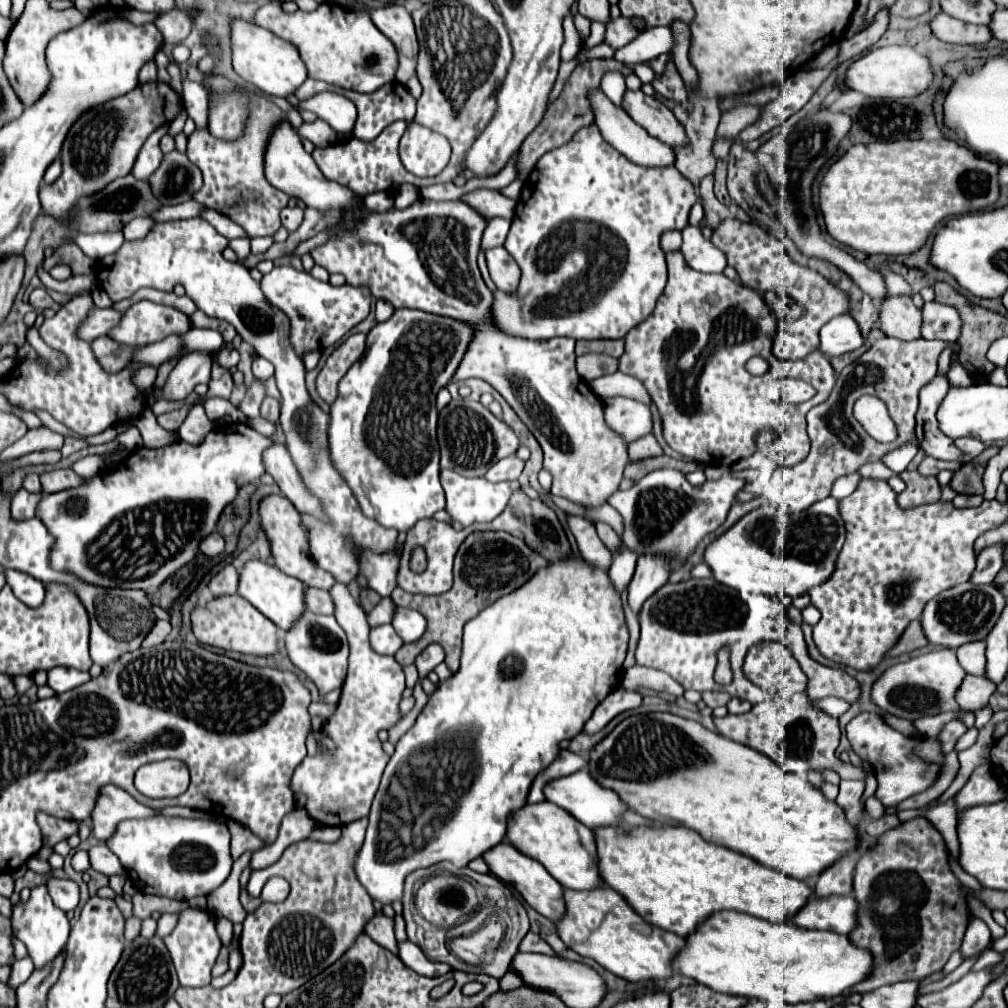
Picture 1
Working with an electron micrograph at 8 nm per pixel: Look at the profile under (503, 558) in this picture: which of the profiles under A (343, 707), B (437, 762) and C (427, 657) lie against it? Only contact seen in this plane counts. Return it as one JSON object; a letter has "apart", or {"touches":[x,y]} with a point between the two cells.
{"A":{"touches":[397,662]},"B":{"touches":[489,605]},"C":{"touches":[428,645]}}

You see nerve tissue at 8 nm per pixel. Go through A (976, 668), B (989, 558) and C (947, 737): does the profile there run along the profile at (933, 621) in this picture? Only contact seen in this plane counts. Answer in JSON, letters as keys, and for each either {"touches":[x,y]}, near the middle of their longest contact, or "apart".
{"A":{"touches":[970,641]},"B":{"touches":[979,584]},"C":"apart"}

